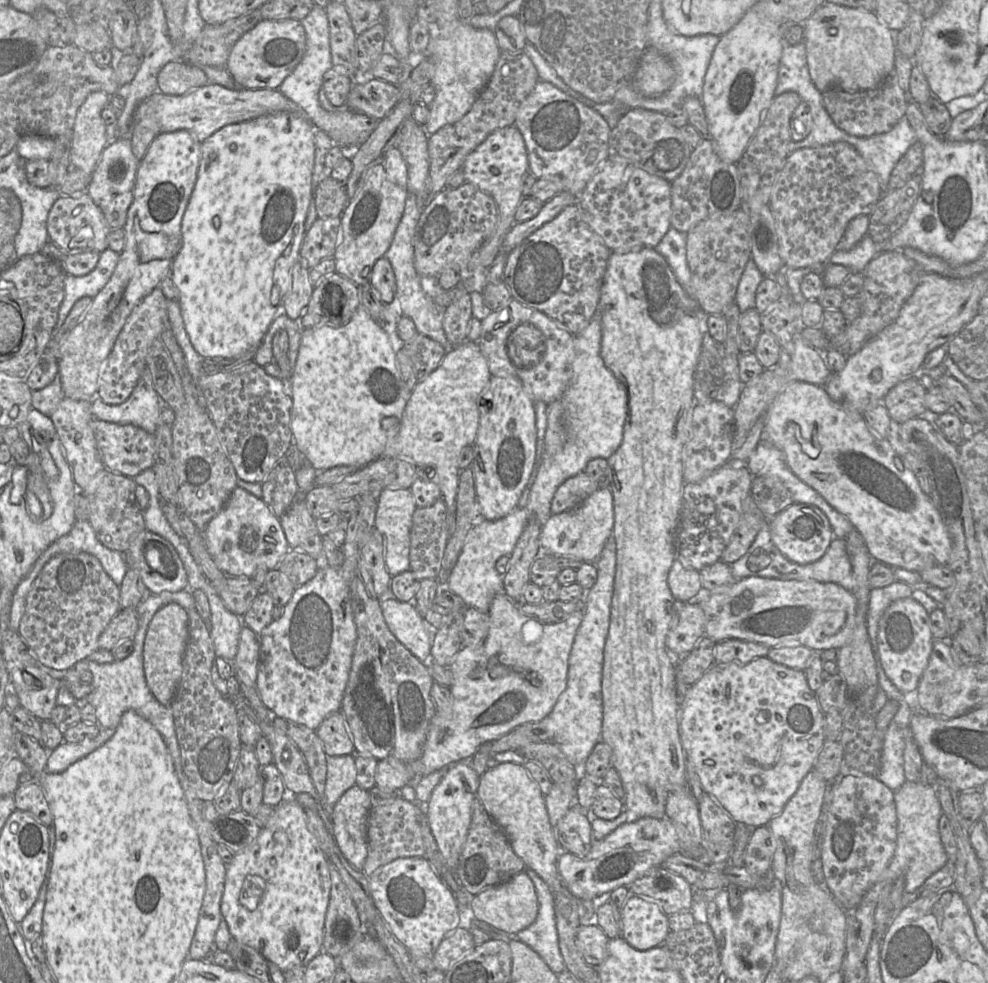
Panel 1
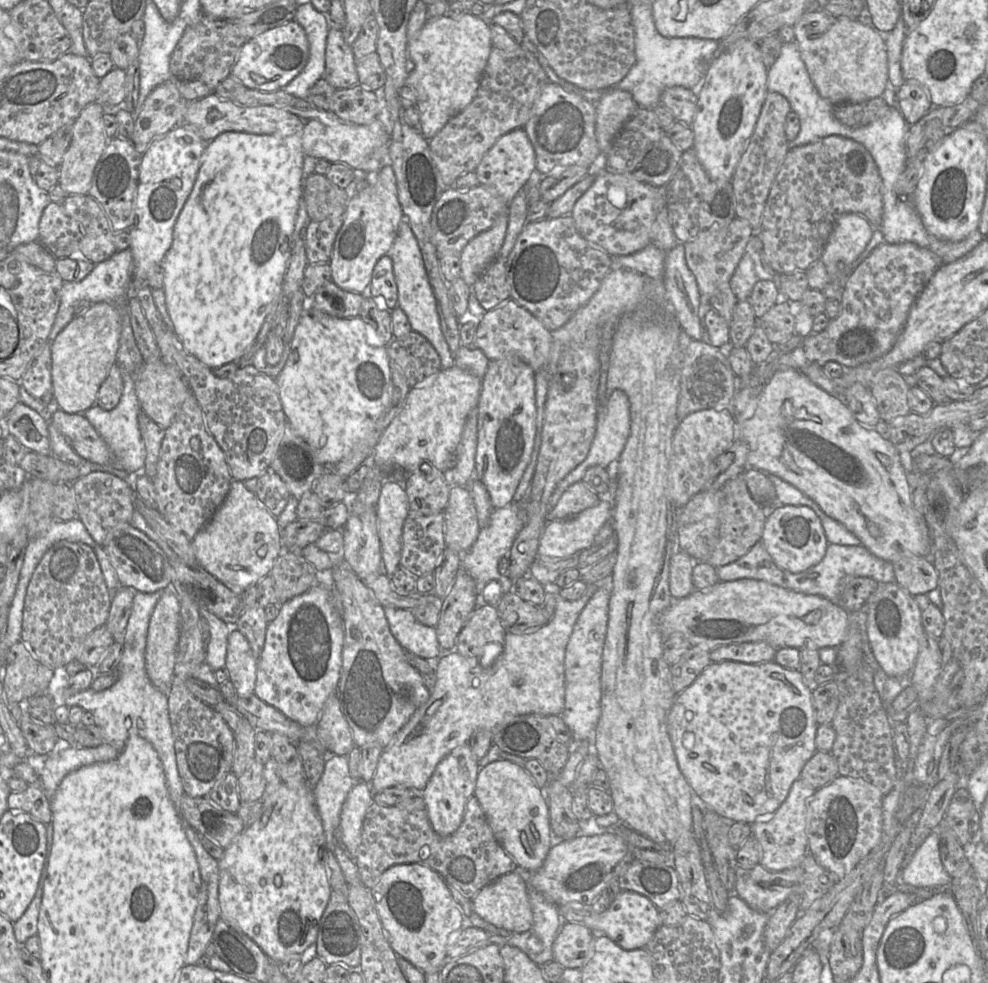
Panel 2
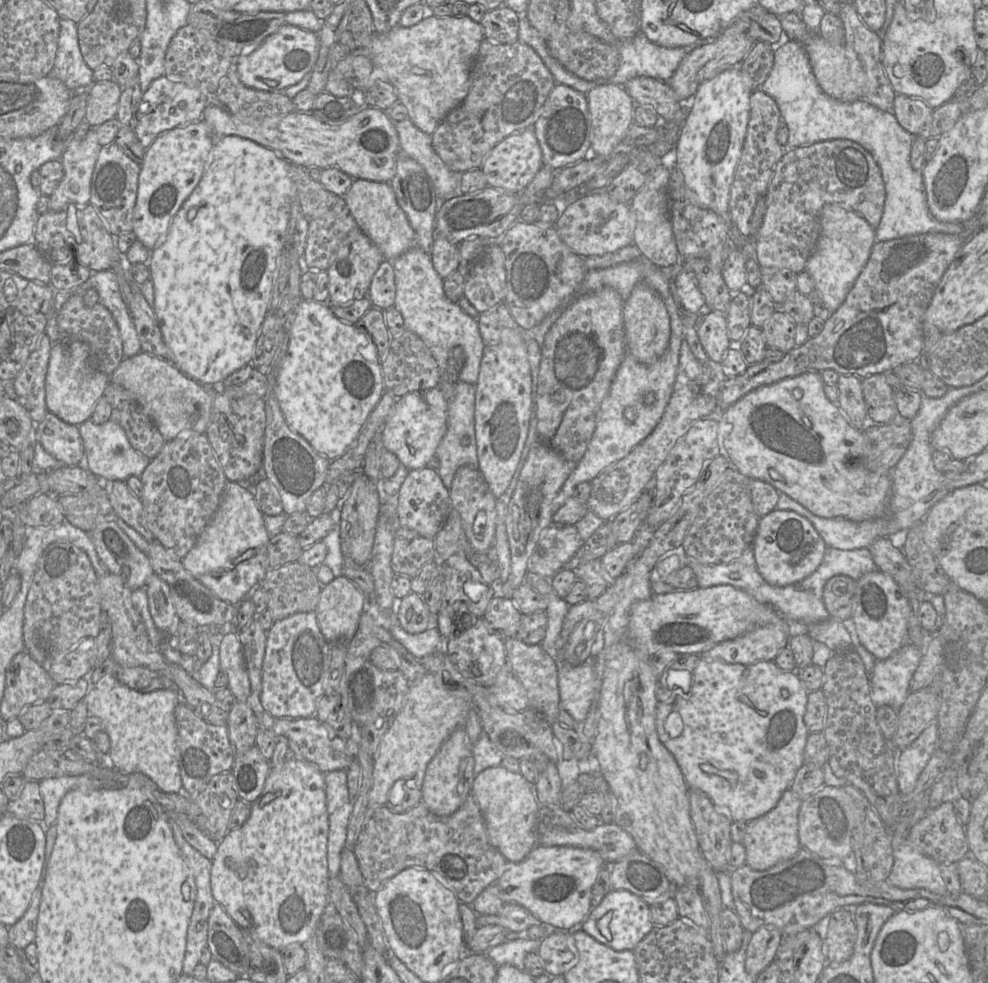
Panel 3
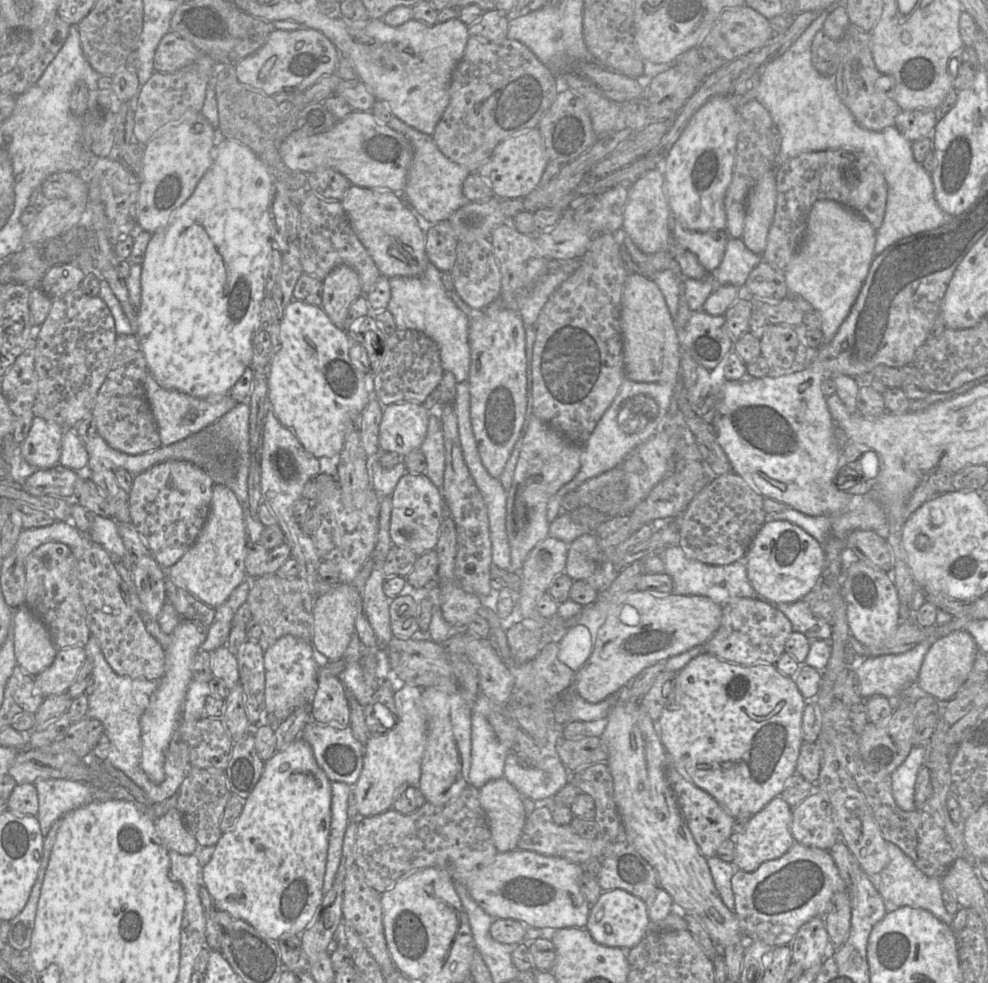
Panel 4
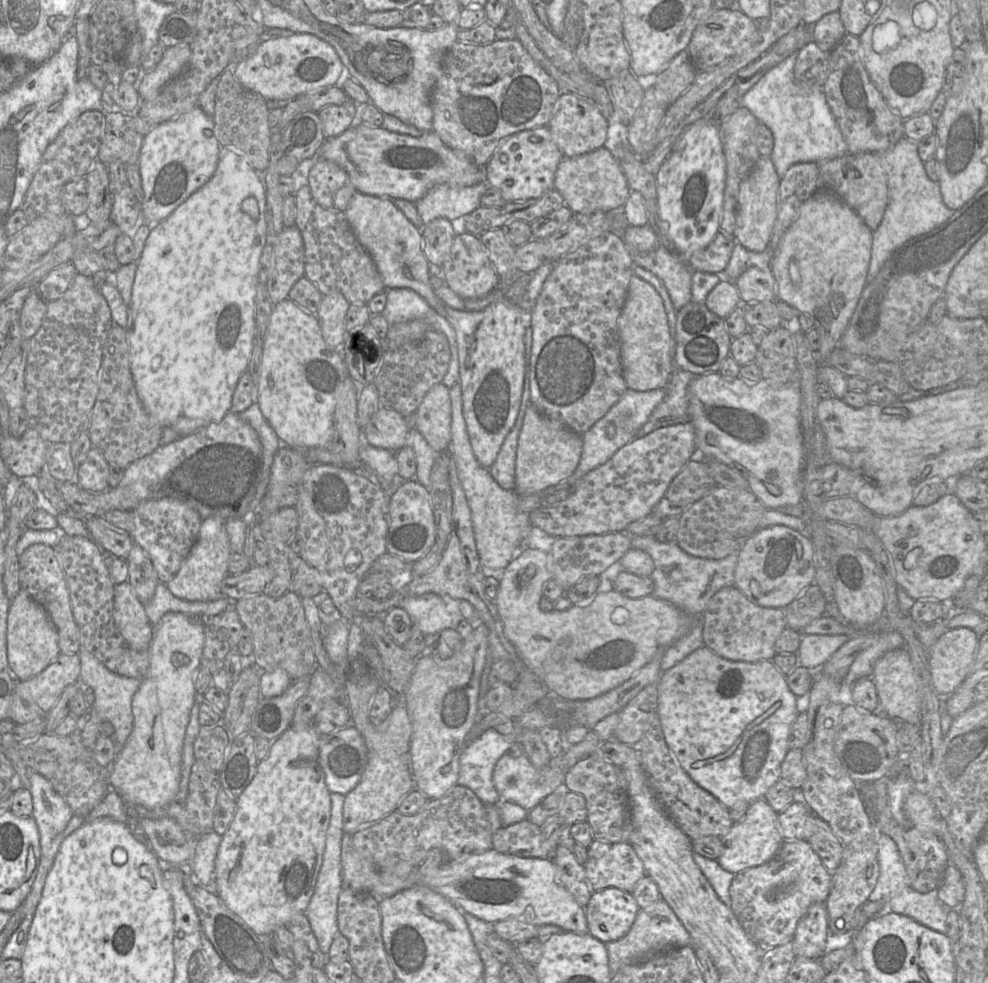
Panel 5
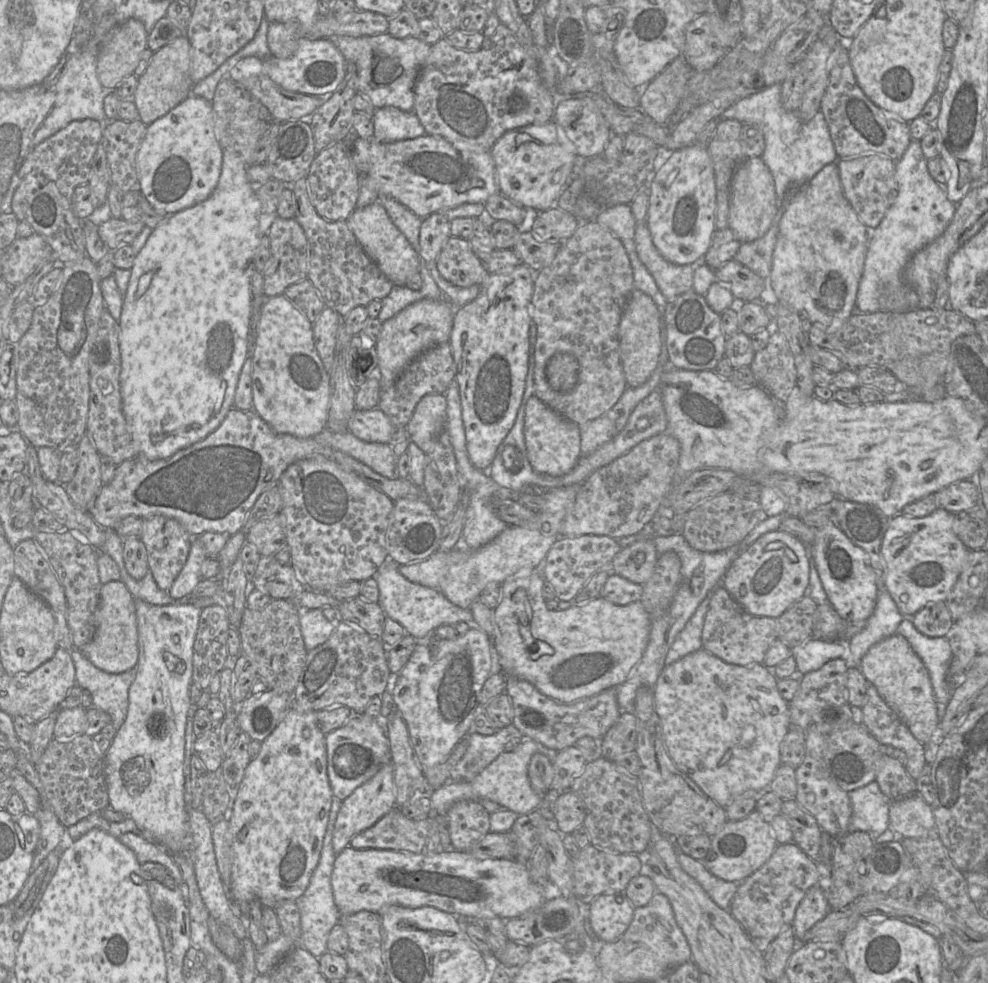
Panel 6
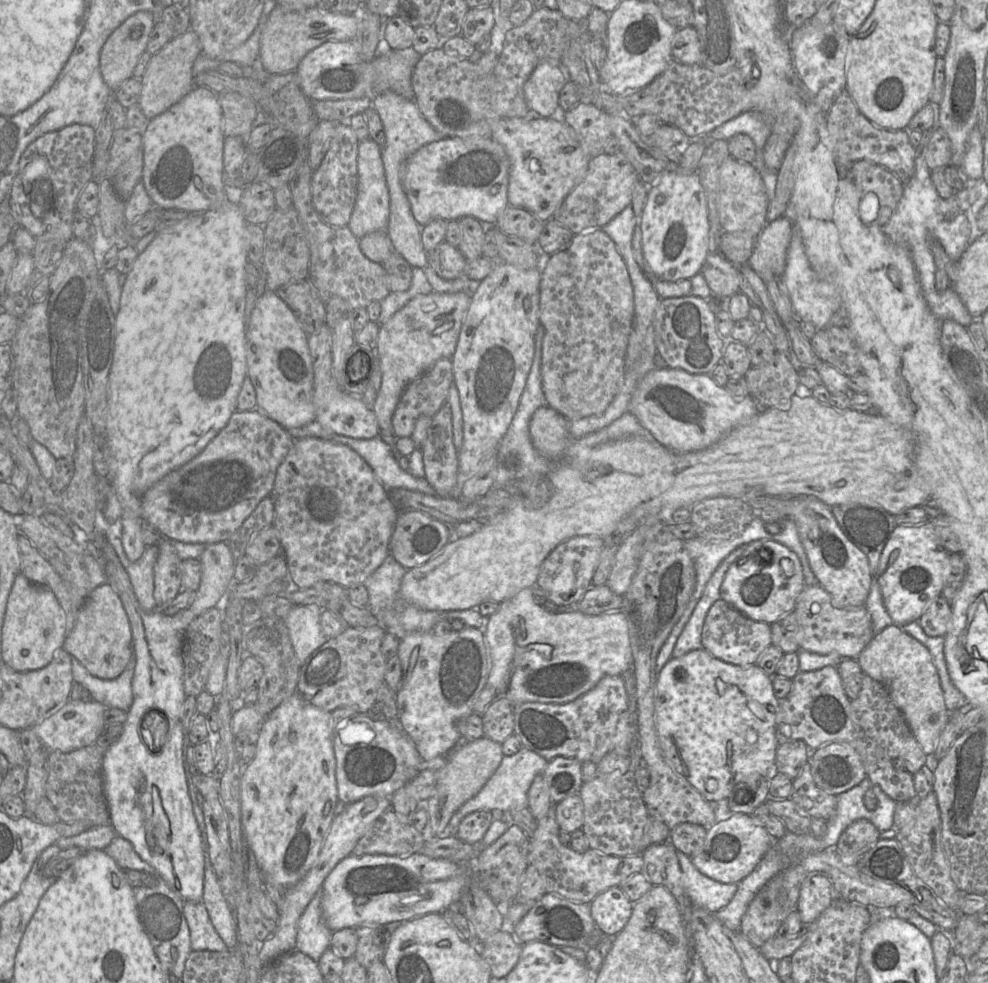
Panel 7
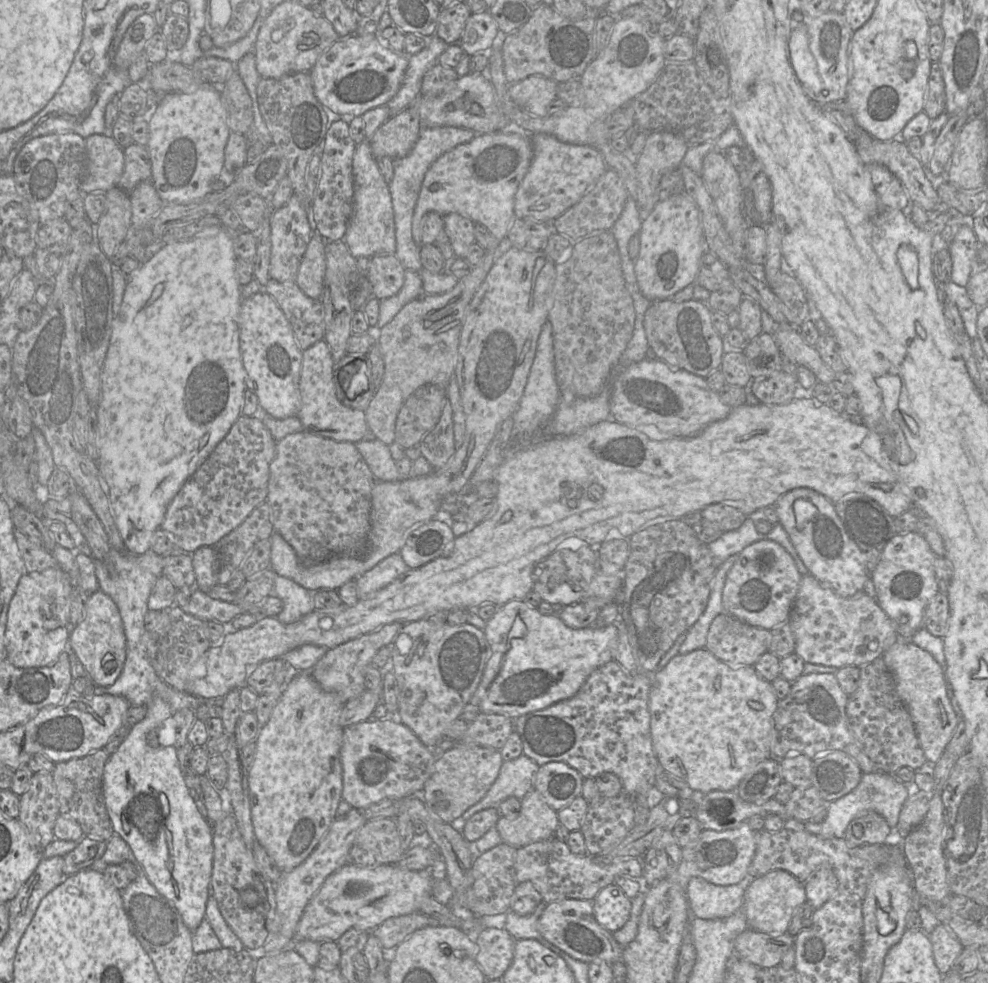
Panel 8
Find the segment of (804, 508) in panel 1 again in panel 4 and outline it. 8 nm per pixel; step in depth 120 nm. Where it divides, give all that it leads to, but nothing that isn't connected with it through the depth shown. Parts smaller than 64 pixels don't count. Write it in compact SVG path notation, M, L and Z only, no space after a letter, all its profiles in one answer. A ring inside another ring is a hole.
M766 521L753 538L746 557L750 583L759 598L770 603L802 599L819 580L825 561L823 545L789 521Z

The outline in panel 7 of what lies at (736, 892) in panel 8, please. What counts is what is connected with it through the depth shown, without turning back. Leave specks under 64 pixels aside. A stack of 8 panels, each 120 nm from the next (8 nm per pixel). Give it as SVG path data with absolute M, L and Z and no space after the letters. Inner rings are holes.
M677 850L684 887L695 907L711 913L723 909L734 897L738 883L722 883L702 874L691 858Z

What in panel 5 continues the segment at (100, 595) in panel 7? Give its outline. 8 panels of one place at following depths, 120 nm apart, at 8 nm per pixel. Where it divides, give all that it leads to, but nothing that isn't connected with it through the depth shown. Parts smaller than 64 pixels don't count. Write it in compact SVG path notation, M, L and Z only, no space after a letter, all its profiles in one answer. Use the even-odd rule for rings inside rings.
M128 581L114 586L114 620L132 649L136 651L149 649L154 626Z

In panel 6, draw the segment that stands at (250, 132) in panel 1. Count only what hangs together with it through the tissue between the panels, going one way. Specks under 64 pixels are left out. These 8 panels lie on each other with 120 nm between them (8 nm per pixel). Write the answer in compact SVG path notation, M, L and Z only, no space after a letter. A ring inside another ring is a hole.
M223 149L222 169L216 188L204 201L172 214L153 229L142 250L136 255L131 277L124 297L120 324L122 358L121 386L126 417L140 454L149 460L171 457L178 450L210 434L232 409L234 396L243 364L248 357L248 333L252 312L251 276L254 254L260 242L259 216L261 204L247 178L246 163L233 149Z

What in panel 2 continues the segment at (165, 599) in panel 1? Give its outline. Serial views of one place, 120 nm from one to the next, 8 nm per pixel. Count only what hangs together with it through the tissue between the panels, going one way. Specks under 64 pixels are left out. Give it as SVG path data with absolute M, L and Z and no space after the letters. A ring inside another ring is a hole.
M162 590L156 592L147 593L137 591L133 598L132 610L128 619L126 630L122 637L123 651L120 659L120 663L117 666L118 680L110 688L94 691L90 688L87 690L73 694L67 698L64 698L64 703L68 706L79 706L85 711L89 711L94 715L95 725L100 727L104 735L104 743L113 745L116 750L121 752L126 744L130 735L139 735L152 744L156 750L158 757L162 763L164 775L166 779L167 790L172 803L175 806L176 814L183 817L181 810L181 798L184 795L184 789L182 781L178 772L176 755L174 749L174 739L172 733L172 727L170 724L169 711L168 711L168 695L160 692L150 681L145 667L145 650L147 643L147 634L149 629L150 618L157 601L163 593Z

